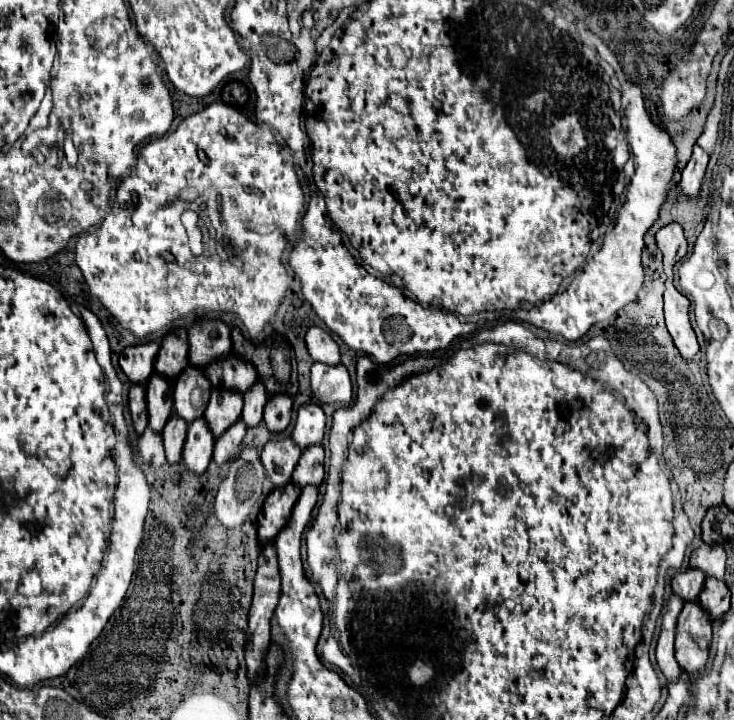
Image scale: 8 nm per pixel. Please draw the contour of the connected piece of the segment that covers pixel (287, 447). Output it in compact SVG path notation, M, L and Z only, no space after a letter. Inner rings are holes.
M292 438L270 440L264 444L260 456L266 468L266 474L274 486L286 486L286 482L290 482L292 470L296 468L300 454L302 450Z

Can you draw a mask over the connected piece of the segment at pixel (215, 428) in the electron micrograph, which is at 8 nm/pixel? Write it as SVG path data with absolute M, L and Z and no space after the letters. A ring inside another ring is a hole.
M216 388L212 390L204 418L208 420L208 426L216 438L228 426L232 426L240 414L242 414L242 394L238 394L236 390L216 390Z

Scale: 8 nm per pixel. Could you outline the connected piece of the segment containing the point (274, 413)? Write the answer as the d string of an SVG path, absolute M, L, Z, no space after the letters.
M274 394L266 400L264 422L270 432L282 432L290 424L292 398L288 394Z

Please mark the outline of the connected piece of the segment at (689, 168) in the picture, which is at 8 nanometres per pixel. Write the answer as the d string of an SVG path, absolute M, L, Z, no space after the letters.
M696 144L690 162L688 162L686 168L682 170L682 182L680 182L680 186L682 186L684 194L688 194L688 196L698 196L700 186L702 186L702 180L704 180L706 164L708 164L708 154Z

